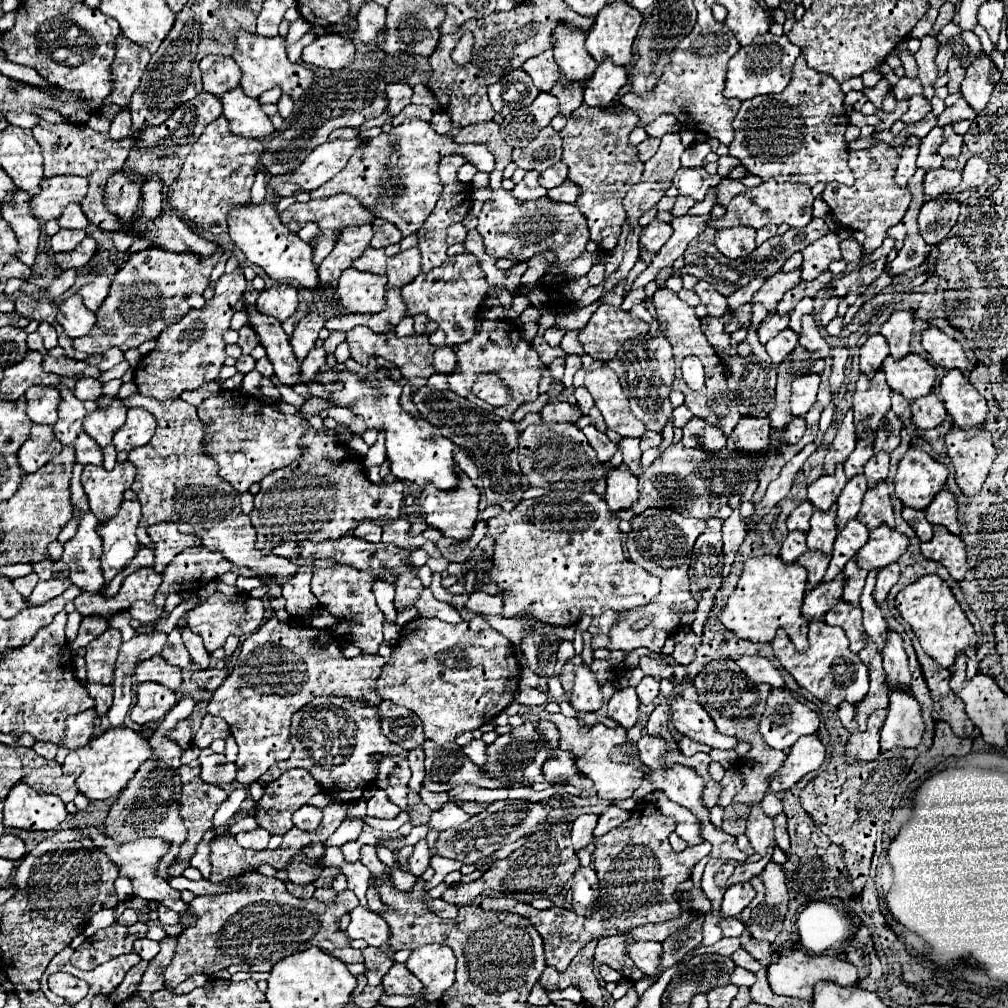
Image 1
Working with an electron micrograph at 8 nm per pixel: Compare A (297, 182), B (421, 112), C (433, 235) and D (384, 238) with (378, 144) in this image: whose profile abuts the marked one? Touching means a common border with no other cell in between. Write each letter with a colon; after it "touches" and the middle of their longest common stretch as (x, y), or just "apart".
A: touches (341, 170)
B: touches (412, 118)
C: touches (441, 183)
D: touches (391, 223)

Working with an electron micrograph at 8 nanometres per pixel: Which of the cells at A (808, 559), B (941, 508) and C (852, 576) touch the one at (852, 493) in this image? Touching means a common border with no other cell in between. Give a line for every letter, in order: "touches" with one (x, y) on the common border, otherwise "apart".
A: apart
B: apart
C: apart

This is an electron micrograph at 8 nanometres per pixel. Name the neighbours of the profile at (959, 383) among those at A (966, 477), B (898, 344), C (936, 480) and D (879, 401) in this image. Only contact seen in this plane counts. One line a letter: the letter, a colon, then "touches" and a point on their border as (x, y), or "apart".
A: touches (964, 427)
B: apart
C: apart
D: apart

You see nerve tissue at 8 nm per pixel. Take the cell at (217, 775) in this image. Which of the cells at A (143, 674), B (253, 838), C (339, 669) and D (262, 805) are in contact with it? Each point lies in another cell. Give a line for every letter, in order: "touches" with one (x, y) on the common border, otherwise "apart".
A: apart
B: apart
C: touches (236, 770)
D: apart

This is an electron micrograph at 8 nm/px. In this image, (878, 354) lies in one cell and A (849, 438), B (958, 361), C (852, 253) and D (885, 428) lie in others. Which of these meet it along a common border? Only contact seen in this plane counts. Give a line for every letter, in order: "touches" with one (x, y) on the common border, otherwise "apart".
A: apart
B: apart
C: apart
D: apart

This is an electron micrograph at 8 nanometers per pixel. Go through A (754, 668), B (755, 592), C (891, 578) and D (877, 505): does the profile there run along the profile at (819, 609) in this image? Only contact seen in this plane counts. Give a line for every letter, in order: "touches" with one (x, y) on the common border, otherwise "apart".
A: apart
B: touches (801, 608)
C: apart
D: apart

